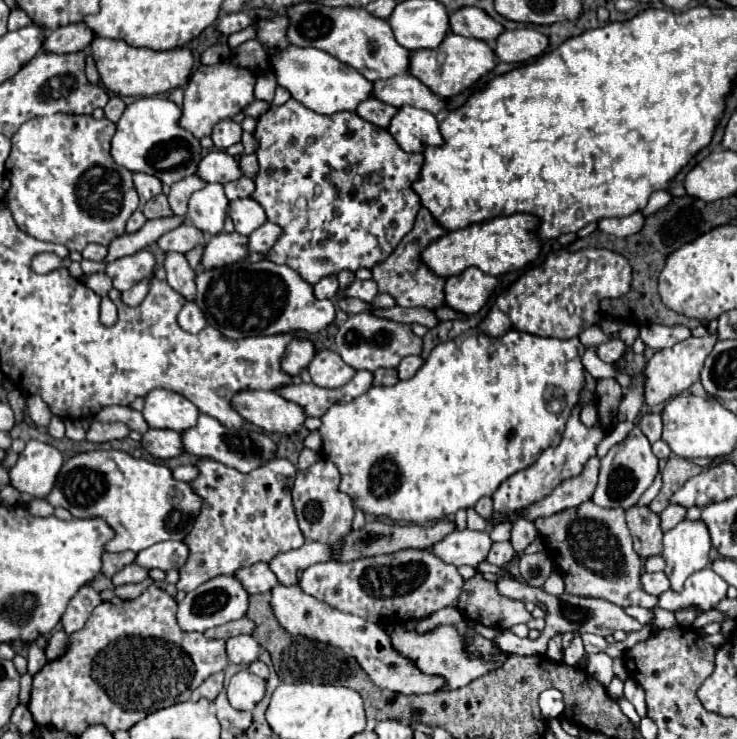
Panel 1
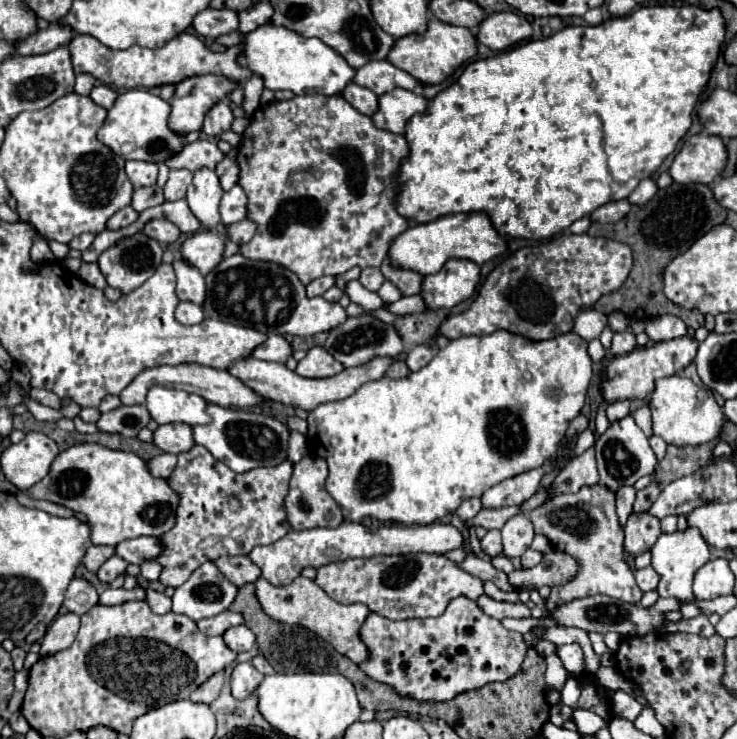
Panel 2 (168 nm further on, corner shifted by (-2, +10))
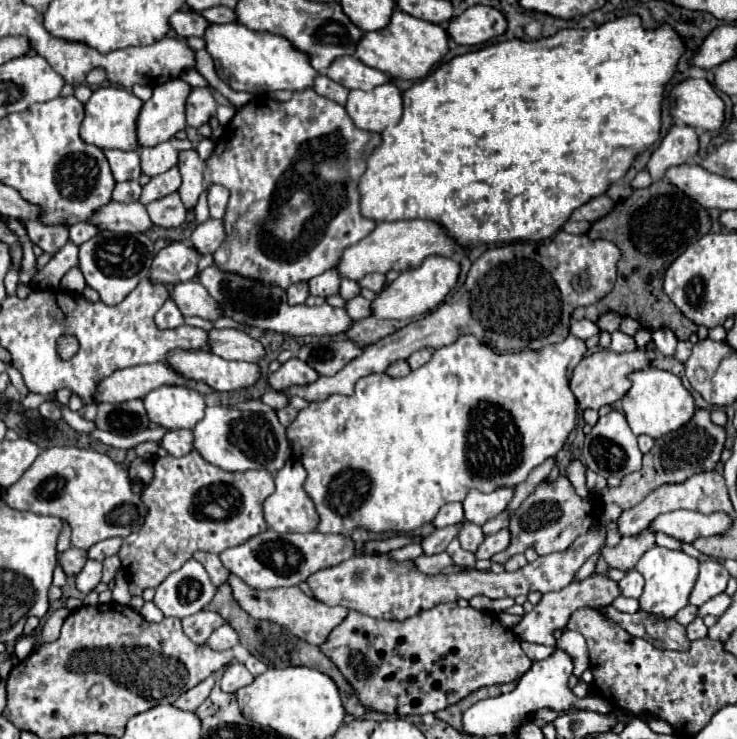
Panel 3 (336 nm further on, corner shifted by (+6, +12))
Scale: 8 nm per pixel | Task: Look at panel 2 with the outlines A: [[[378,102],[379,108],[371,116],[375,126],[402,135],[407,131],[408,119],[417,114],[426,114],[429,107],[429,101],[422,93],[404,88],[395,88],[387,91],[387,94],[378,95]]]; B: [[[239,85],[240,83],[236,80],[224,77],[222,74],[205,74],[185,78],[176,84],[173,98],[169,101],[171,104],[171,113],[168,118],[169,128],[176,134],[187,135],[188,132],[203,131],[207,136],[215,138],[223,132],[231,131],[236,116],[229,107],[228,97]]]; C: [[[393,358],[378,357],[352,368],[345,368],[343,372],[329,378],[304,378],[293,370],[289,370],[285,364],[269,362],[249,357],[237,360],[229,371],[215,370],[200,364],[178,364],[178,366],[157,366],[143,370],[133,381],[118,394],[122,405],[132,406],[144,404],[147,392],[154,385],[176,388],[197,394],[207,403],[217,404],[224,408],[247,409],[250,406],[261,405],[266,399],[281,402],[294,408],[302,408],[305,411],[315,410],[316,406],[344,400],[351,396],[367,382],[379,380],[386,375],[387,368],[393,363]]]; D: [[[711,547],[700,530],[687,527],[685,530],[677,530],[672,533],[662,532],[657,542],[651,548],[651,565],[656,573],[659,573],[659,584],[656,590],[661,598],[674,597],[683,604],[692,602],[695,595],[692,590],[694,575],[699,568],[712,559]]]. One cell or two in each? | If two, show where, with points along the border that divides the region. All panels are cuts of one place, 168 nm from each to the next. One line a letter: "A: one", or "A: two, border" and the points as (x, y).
A: one
B: two, border (227, 99), (223, 98), (218, 101), (204, 115), (201, 126), (202, 130)
C: two, border (228, 372), (235, 375), (265, 399)
D: one

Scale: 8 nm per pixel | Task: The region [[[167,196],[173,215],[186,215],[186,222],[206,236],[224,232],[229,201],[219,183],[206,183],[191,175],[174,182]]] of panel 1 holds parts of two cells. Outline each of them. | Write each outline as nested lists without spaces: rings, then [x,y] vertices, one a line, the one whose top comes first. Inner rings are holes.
[[[196,175],[186,176],[178,182],[171,184],[171,190],[167,199],[173,215],[187,215],[188,200],[191,194],[196,190],[201,190],[205,185],[206,182]]]
[[[206,183],[201,190],[196,190],[188,200],[186,222],[201,230],[206,236],[224,232],[229,201],[219,183]]]

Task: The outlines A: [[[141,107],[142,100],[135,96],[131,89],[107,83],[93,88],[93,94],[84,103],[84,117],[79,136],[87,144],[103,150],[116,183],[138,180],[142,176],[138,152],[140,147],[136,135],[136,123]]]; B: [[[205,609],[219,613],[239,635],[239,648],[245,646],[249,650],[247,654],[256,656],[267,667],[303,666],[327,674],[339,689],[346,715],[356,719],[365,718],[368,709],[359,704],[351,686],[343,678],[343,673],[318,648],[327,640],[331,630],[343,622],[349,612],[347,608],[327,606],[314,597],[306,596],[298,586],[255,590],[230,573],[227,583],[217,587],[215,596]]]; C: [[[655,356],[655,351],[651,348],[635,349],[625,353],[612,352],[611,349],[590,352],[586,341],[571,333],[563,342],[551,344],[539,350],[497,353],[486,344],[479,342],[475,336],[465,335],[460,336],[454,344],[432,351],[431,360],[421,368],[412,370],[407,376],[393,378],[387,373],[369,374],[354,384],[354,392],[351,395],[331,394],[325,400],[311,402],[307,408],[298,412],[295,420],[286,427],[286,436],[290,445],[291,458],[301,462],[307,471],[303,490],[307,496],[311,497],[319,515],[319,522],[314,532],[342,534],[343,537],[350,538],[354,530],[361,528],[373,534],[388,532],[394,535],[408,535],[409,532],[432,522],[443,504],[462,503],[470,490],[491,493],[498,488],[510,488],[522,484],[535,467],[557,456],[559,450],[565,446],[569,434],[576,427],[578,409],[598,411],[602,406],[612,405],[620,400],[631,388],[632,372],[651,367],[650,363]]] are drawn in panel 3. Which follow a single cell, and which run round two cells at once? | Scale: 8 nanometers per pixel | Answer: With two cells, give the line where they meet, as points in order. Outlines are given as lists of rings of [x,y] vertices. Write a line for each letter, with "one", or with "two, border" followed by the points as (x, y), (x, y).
A: two, border (103, 150), (110, 147), (137, 150)
B: two, border (226, 584), (230, 587), (232, 597), (251, 616), (277, 623), (317, 647)
C: two, border (589, 353), (574, 366), (570, 374), (570, 391), (578, 408)

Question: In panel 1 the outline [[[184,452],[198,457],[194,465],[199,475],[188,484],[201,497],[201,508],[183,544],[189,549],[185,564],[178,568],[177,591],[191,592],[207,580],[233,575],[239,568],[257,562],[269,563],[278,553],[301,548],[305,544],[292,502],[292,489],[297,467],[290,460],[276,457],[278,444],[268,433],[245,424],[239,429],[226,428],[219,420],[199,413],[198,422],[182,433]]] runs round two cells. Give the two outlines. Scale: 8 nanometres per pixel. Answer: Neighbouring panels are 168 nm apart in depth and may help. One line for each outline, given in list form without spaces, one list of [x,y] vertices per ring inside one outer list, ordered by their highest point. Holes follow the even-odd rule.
[[[199,413],[197,424],[182,433],[182,442],[185,453],[199,459],[216,460],[242,474],[248,474],[263,464],[269,463],[270,460],[276,458],[278,452],[278,444],[270,438],[268,433],[264,433],[250,424],[245,424],[239,429],[226,428],[219,420],[202,413]]]
[[[276,457],[248,474],[210,458],[198,459],[194,465],[199,475],[188,484],[201,497],[201,508],[182,541],[189,555],[178,568],[178,582],[174,584],[177,591],[191,592],[211,578],[233,575],[239,568],[257,562],[269,563],[278,553],[305,544],[292,502],[297,467],[290,460]]]

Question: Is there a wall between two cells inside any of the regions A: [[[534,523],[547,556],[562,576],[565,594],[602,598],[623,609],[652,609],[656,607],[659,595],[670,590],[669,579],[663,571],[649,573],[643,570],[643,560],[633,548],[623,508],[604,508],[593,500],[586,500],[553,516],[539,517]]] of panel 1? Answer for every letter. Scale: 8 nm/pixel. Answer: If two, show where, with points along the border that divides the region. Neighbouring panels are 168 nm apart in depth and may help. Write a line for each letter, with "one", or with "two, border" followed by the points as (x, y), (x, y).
A: two, border (643, 570), (640, 574), (640, 585), (649, 594), (658, 596)

